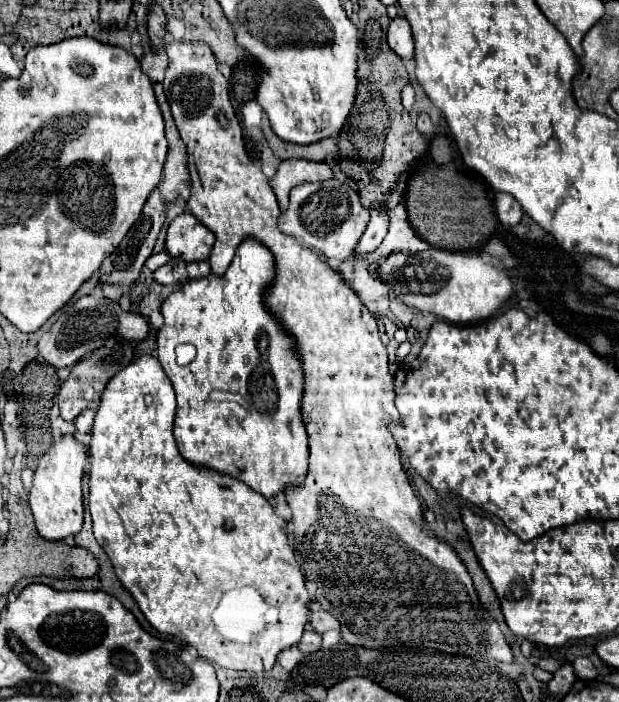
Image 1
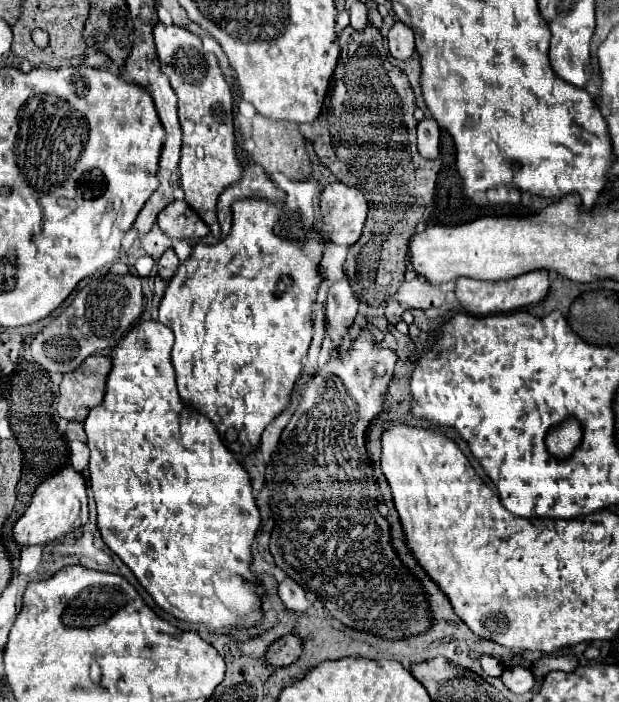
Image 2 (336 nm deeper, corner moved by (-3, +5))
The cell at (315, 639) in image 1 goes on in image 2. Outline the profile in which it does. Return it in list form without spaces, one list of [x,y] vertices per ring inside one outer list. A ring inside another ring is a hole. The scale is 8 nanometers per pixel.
[[[286,634],[270,646],[268,662],[276,668],[282,668],[286,664],[296,662],[300,652],[302,652],[302,640],[296,634]]]

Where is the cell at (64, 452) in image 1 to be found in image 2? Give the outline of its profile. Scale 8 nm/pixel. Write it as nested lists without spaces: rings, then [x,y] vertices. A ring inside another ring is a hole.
[[[66,466],[38,484],[28,510],[14,526],[14,538],[18,544],[48,544],[60,536],[74,532],[86,522],[88,522],[86,480],[78,470],[74,470],[74,466]]]

